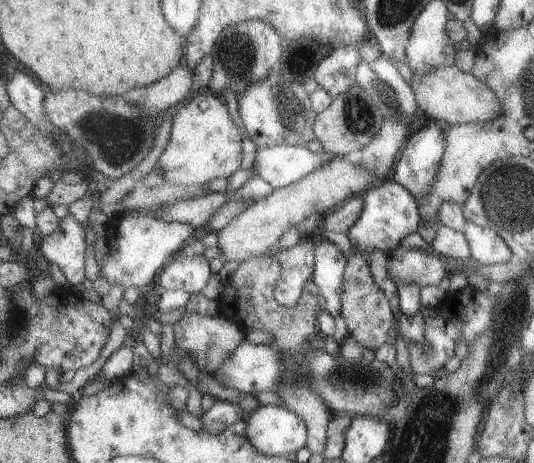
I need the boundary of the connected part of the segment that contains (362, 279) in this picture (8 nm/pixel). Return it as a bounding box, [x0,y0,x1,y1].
[339,249,393,351]

